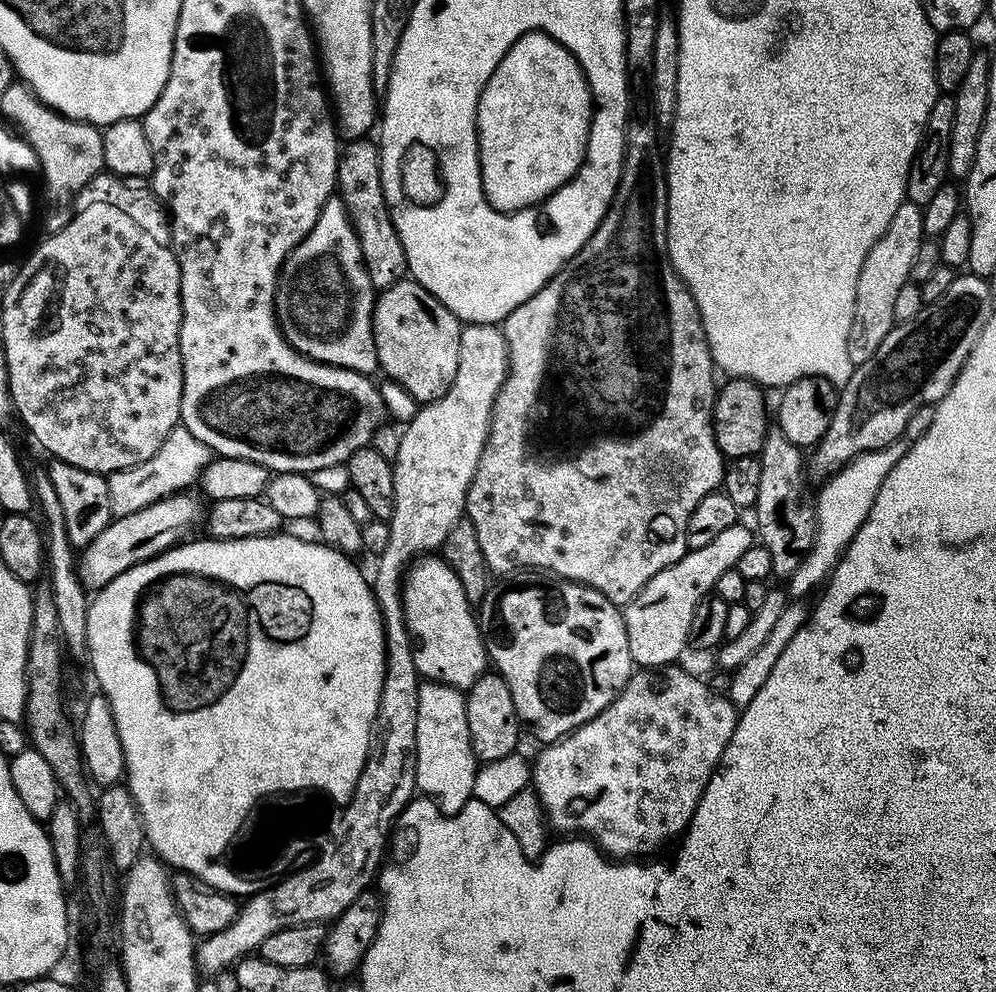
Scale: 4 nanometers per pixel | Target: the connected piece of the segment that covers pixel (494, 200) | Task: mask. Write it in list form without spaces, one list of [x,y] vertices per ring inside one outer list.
[[[524,36],[512,52],[508,52],[508,60],[500,64],[500,72],[496,76],[490,76],[490,82],[486,82],[484,94],[478,102],[478,114],[476,115],[476,133],[478,134],[478,158],[480,159],[480,173],[482,174],[482,188],[488,188],[486,198],[492,208],[500,212],[517,212],[523,208],[535,208],[543,204],[550,194],[557,192],[562,185],[570,182],[570,178],[582,166],[586,145],[584,135],[590,134],[590,122],[592,121],[592,108],[588,105],[588,96],[584,96],[584,80],[580,80],[580,68],[572,64],[572,56],[564,52],[564,48],[556,48],[552,40],[544,40],[544,36]]]

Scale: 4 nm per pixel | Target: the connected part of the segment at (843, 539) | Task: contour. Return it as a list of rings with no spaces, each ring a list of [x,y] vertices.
[[[896,450],[863,452],[861,456],[856,456],[849,464],[845,464],[827,477],[828,484],[821,486],[820,497],[815,497],[814,500],[816,540],[798,566],[798,570],[794,570],[794,574],[786,580],[786,592],[793,601],[800,602],[808,598],[804,596],[810,595],[812,591],[815,593],[831,576],[832,569],[844,555],[854,534],[858,534],[862,522],[866,522],[870,506],[874,506],[874,498],[878,498],[878,490],[886,474],[890,474],[900,455]]]

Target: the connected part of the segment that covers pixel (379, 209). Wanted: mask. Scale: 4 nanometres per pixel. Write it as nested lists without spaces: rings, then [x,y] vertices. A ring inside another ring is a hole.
[[[372,138],[348,140],[340,149],[340,161],[336,171],[338,199],[348,211],[354,234],[358,238],[358,246],[362,246],[362,258],[366,266],[366,274],[370,274],[373,289],[383,290],[394,286],[409,275],[406,262],[406,250],[402,250],[402,238],[398,238],[398,230],[392,221],[392,215],[386,202],[386,194],[382,190],[382,170],[380,169],[380,149],[377,141]]]

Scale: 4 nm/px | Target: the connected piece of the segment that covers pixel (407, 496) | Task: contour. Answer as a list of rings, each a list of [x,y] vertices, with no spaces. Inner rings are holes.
[[[465,323],[460,329],[460,341],[458,342],[458,374],[454,374],[454,382],[450,382],[450,390],[446,390],[446,394],[442,398],[437,400],[431,400],[429,404],[423,405],[418,410],[418,414],[414,414],[414,418],[406,425],[403,425],[400,437],[402,438],[402,446],[398,446],[398,458],[394,461],[392,466],[392,473],[394,474],[394,514],[392,519],[388,524],[388,545],[386,550],[382,553],[379,553],[378,559],[380,560],[376,564],[376,573],[371,573],[370,583],[372,586],[372,593],[376,599],[376,605],[380,611],[380,617],[384,623],[384,645],[386,646],[386,674],[384,675],[384,681],[382,682],[382,698],[378,702],[378,714],[376,715],[376,721],[372,727],[372,747],[368,750],[368,757],[366,762],[362,766],[362,774],[358,779],[356,779],[355,784],[351,787],[351,796],[350,796],[350,807],[346,809],[346,814],[342,814],[342,826],[340,829],[336,830],[334,833],[334,839],[323,845],[319,849],[320,857],[316,856],[311,862],[304,864],[303,866],[297,867],[295,870],[289,871],[288,876],[285,880],[277,879],[266,890],[262,890],[262,894],[254,894],[253,896],[247,897],[239,905],[236,920],[230,926],[226,926],[226,930],[222,930],[218,934],[213,936],[207,936],[204,939],[199,941],[197,950],[196,950],[196,962],[199,968],[199,971],[204,974],[218,974],[214,972],[220,972],[224,967],[235,965],[236,961],[246,956],[247,954],[253,953],[256,949],[259,949],[260,944],[266,938],[270,938],[270,934],[274,934],[278,930],[286,930],[287,928],[293,928],[299,924],[319,924],[321,922],[331,922],[336,919],[336,917],[342,915],[346,910],[346,906],[350,906],[350,902],[357,900],[359,896],[365,892],[365,888],[362,886],[364,880],[358,880],[360,872],[356,872],[356,868],[366,860],[371,860],[372,858],[372,848],[376,847],[380,842],[384,842],[388,838],[388,831],[391,830],[392,824],[397,823],[398,817],[409,804],[412,803],[414,799],[414,793],[417,791],[416,786],[416,731],[418,730],[418,690],[420,689],[422,683],[422,677],[419,670],[416,669],[416,663],[414,662],[414,654],[412,653],[412,645],[414,643],[411,634],[408,632],[408,627],[404,621],[404,573],[408,571],[410,565],[417,558],[425,555],[432,554],[439,549],[440,545],[444,543],[446,534],[450,534],[450,530],[454,530],[456,523],[462,519],[466,512],[466,505],[468,503],[468,487],[470,482],[474,478],[474,474],[478,470],[478,462],[482,458],[482,450],[486,446],[488,441],[488,431],[492,428],[492,407],[496,401],[496,395],[502,390],[504,385],[504,379],[508,377],[508,344],[504,340],[503,331],[495,324],[470,324]],[[352,876],[350,880],[350,886],[346,888],[330,888],[330,890],[320,890],[320,886],[330,886],[334,884],[336,880],[344,880]]]

